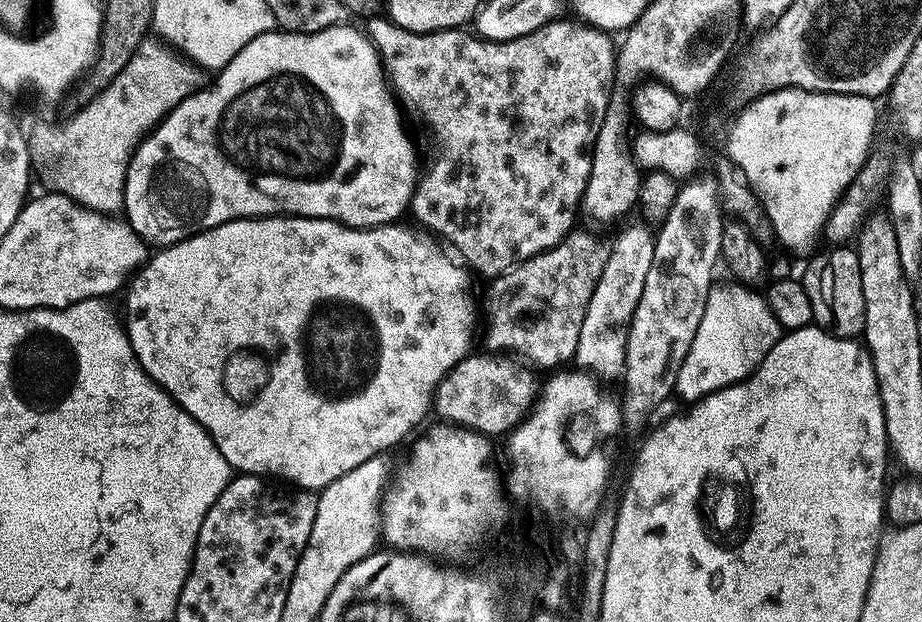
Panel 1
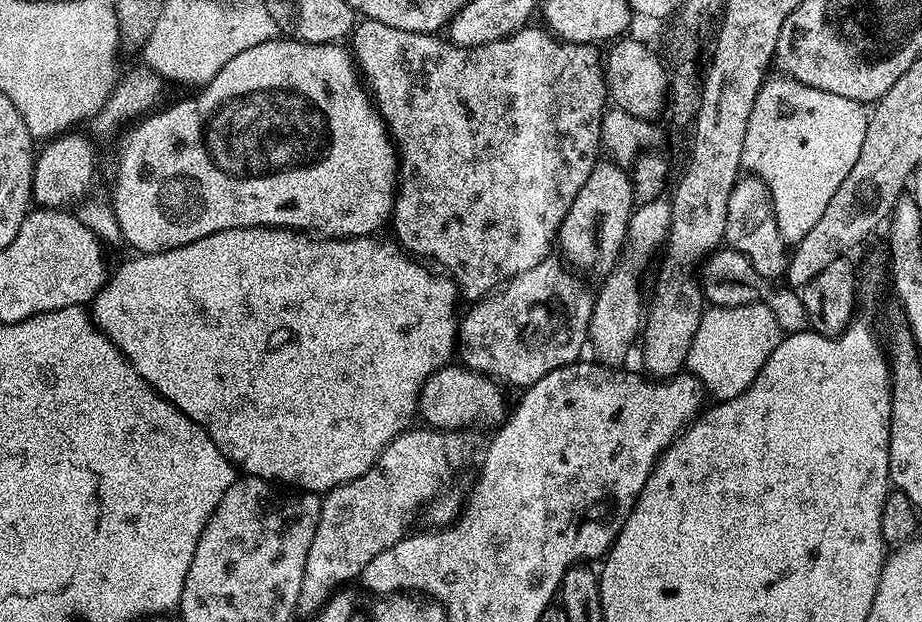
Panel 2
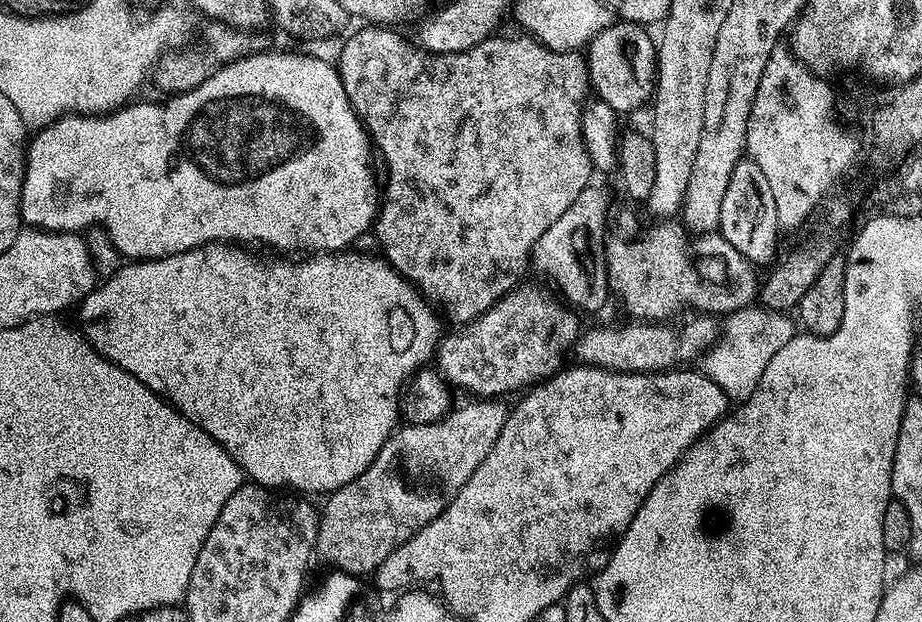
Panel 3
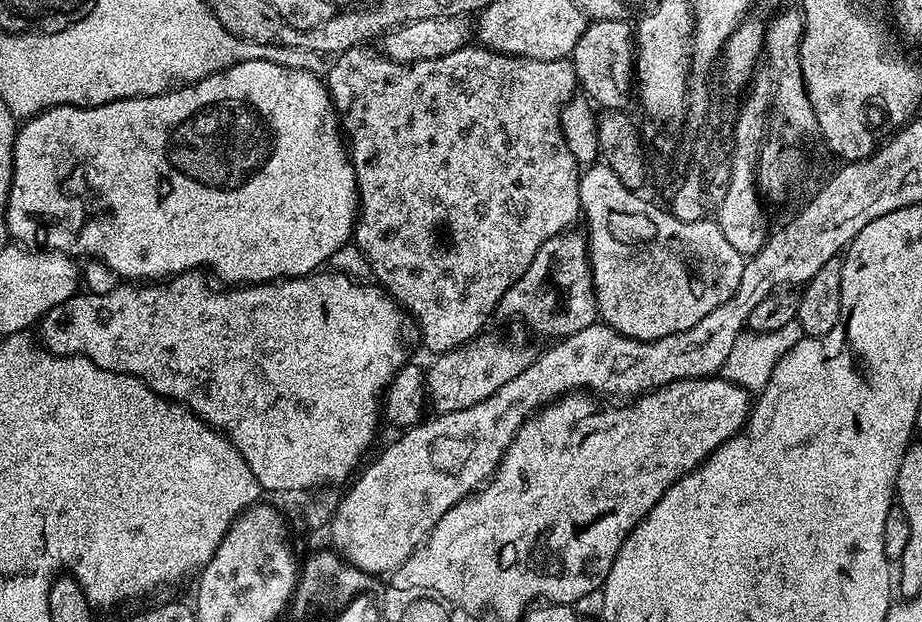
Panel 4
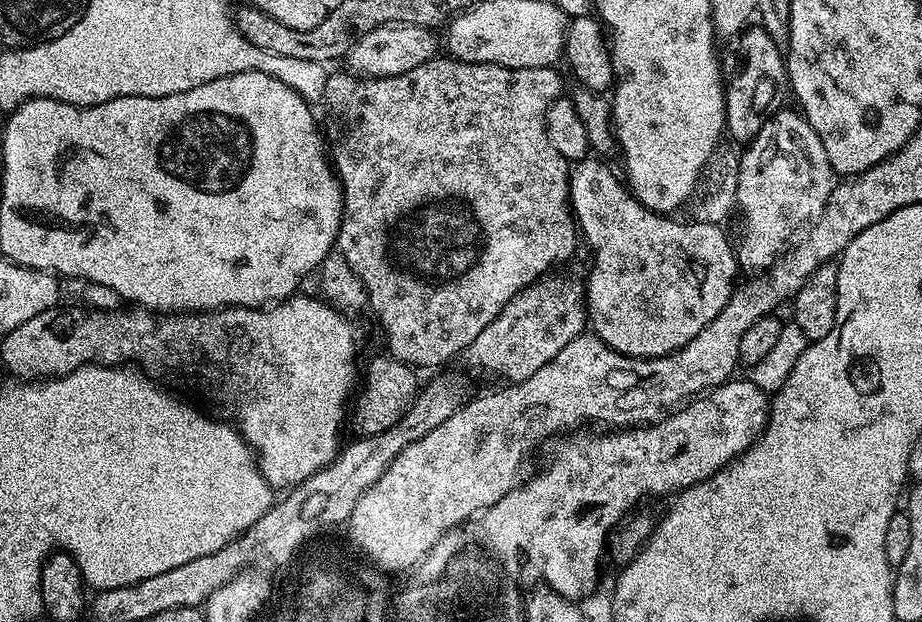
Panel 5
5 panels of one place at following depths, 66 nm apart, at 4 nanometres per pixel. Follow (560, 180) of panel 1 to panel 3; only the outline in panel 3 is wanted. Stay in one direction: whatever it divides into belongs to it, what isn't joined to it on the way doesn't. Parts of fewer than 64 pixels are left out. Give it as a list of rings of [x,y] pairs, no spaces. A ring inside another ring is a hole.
[[[360,26],[356,33],[345,42],[340,48],[340,60],[338,59],[338,71],[344,89],[346,90],[346,98],[350,98],[352,109],[360,116],[361,122],[364,123],[365,130],[368,131],[372,141],[373,149],[384,159],[384,172],[388,177],[382,180],[382,199],[378,204],[378,211],[374,221],[374,233],[376,232],[376,240],[384,247],[382,251],[383,259],[388,261],[388,265],[398,274],[402,274],[404,279],[408,280],[412,285],[424,296],[424,299],[438,306],[441,313],[444,312],[453,320],[453,325],[463,326],[472,320],[477,320],[486,310],[490,310],[490,306],[494,306],[500,301],[501,296],[505,296],[511,292],[513,288],[521,283],[520,280],[524,276],[524,271],[529,271],[530,261],[532,258],[532,247],[538,242],[538,238],[542,238],[542,234],[546,234],[546,230],[550,230],[553,222],[558,222],[558,218],[562,218],[562,214],[566,214],[566,210],[570,210],[570,206],[574,206],[574,198],[578,198],[578,194],[582,194],[582,190],[589,187],[588,180],[594,175],[594,169],[590,158],[586,154],[584,139],[580,130],[580,115],[584,113],[584,106],[590,96],[590,85],[588,82],[588,62],[587,59],[579,51],[571,52],[555,52],[546,47],[545,44],[539,44],[537,40],[533,40],[527,34],[519,34],[520,36],[500,36],[501,34],[493,34],[488,39],[478,42],[478,46],[474,46],[470,50],[462,50],[458,54],[434,54],[433,52],[425,52],[423,48],[417,46],[411,39],[403,40],[399,36],[399,31],[393,30],[388,26]]]

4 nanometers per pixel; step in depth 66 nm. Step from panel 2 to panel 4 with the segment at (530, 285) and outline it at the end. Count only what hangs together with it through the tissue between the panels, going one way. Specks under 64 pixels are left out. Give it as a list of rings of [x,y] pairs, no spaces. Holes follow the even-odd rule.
[[[488,335],[475,336],[459,348],[441,352],[433,359],[436,361],[432,365],[427,365],[426,400],[433,413],[466,410],[490,398],[498,390],[498,386],[506,386],[506,382],[518,378],[518,374],[531,366],[534,352],[526,345]]]

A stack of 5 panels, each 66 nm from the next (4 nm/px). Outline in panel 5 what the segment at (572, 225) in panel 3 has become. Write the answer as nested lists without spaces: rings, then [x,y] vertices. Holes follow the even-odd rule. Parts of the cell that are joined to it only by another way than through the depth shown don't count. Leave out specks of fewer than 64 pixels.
[[[556,274],[549,275],[547,278],[541,278],[532,284],[529,288],[524,288],[516,297],[474,338],[474,342],[466,349],[466,357],[476,368],[482,368],[492,376],[501,376],[501,381],[508,384],[517,384],[542,370],[546,362],[553,360],[557,354],[574,338],[585,335],[586,325],[589,323],[589,314],[586,311],[585,303],[585,285],[583,283],[571,284],[568,280],[559,280]]]

